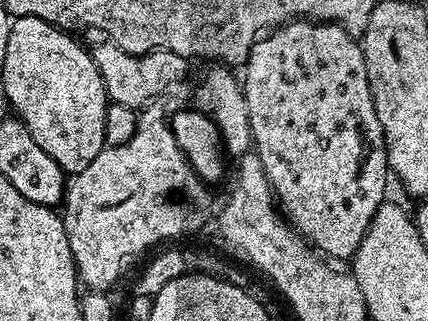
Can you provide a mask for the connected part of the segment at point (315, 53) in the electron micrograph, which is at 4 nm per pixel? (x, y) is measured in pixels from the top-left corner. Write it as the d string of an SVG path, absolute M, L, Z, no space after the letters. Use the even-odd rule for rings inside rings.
M307 19L291 20L279 28L272 29L260 40L253 43L253 48L245 59L243 71L245 71L243 91L247 102L247 118L249 119L249 129L253 135L251 144L255 149L256 156L263 162L263 168L269 179L269 185L273 187L273 194L280 211L285 219L305 237L306 241L313 245L316 251L334 261L352 261L364 240L364 236L368 234L371 218L375 218L379 206L387 200L385 179L390 179L391 176L383 126L379 126L379 114L375 114L375 102L371 98L371 86L367 78L367 62L360 43L355 39L354 33L348 32L339 24Z

